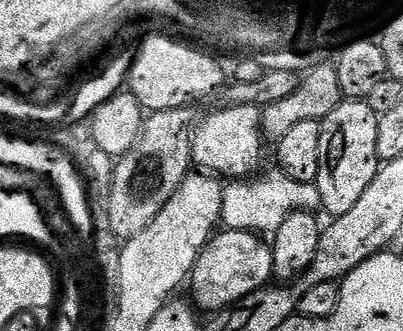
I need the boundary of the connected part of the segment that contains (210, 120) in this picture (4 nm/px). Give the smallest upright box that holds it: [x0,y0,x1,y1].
[190,106,264,181]

